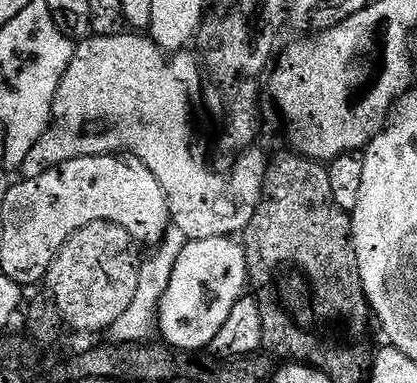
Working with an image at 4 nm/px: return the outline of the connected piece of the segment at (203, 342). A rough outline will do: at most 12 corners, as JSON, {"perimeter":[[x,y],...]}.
{"perimeter":[[187,242],[158,305],[175,350],[205,351],[247,286],[246,247]]}

